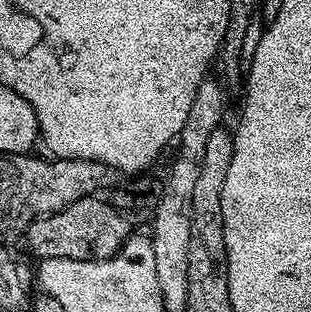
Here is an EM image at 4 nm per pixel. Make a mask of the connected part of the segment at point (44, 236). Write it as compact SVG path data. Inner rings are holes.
M99 195L87 196L54 214L38 217L24 232L22 243L40 260L109 260L128 241L130 220L107 199L100 199Z

